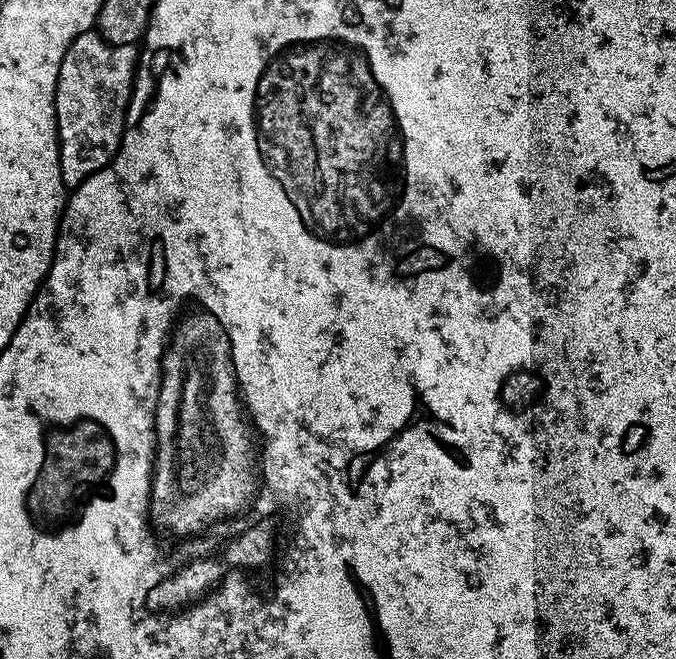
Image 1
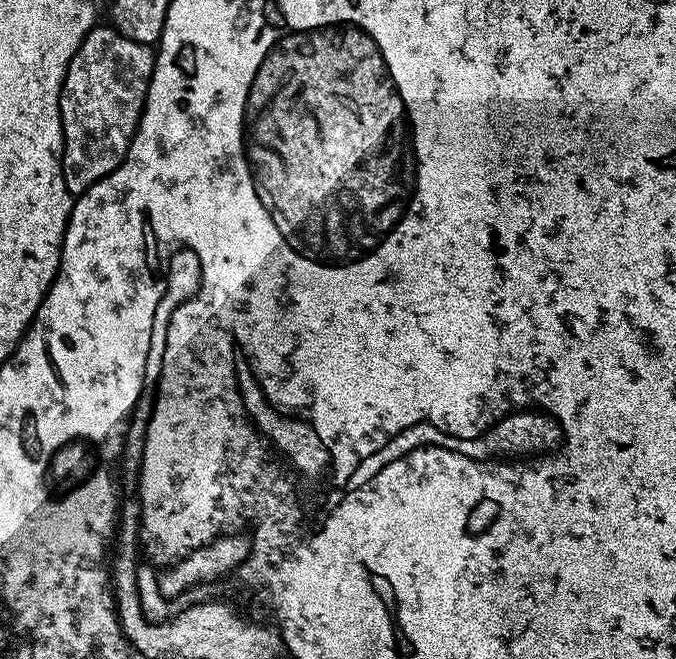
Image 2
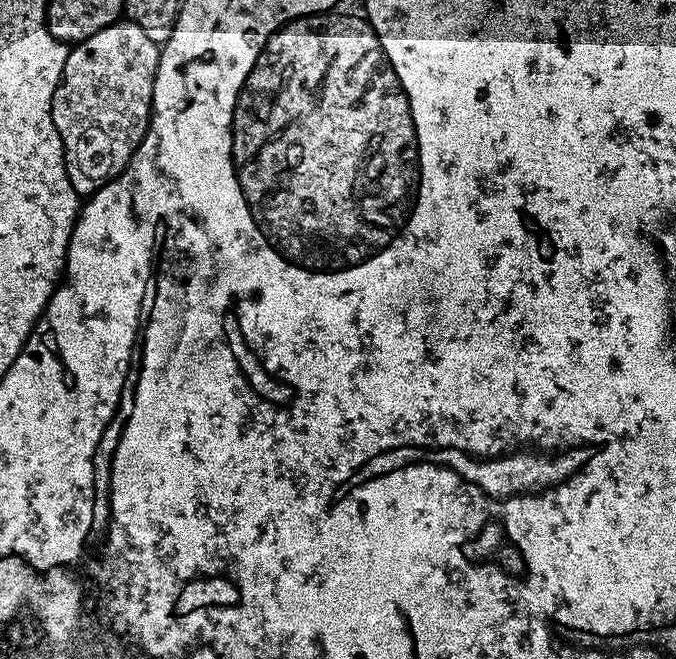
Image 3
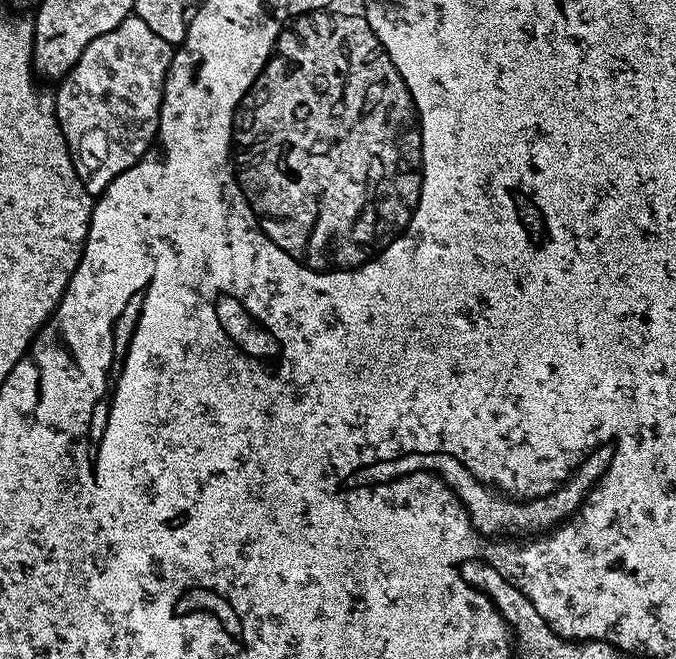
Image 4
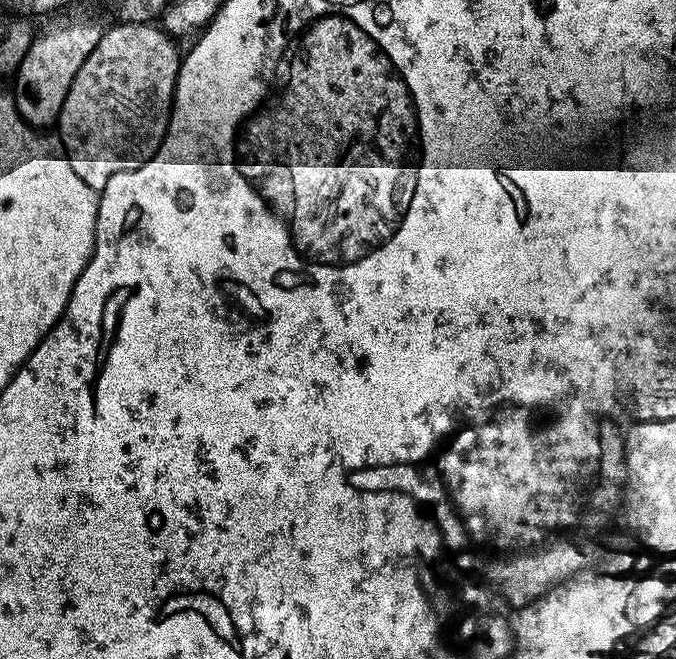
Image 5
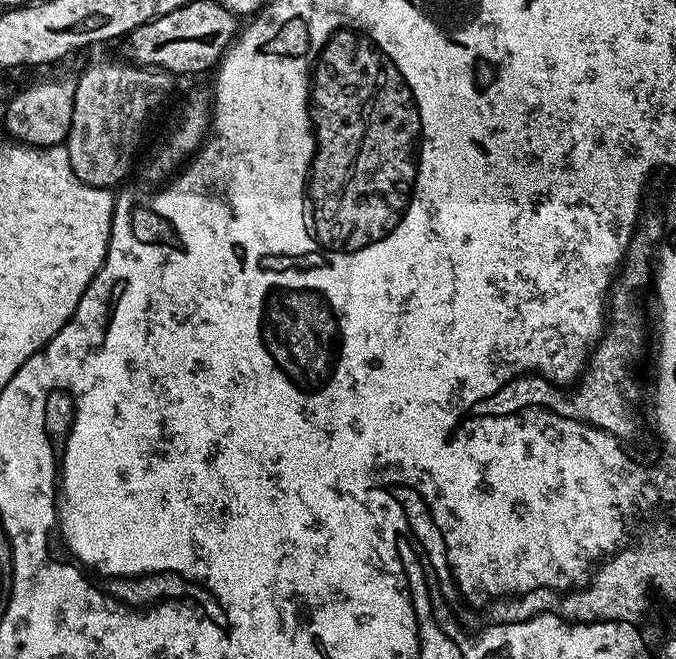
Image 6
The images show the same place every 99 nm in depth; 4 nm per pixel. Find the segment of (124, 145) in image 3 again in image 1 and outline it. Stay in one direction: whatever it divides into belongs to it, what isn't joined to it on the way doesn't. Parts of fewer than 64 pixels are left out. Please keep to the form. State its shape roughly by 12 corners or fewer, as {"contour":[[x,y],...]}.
{"contour":[[83,32],[56,83],[65,189],[116,156],[137,45]]}

